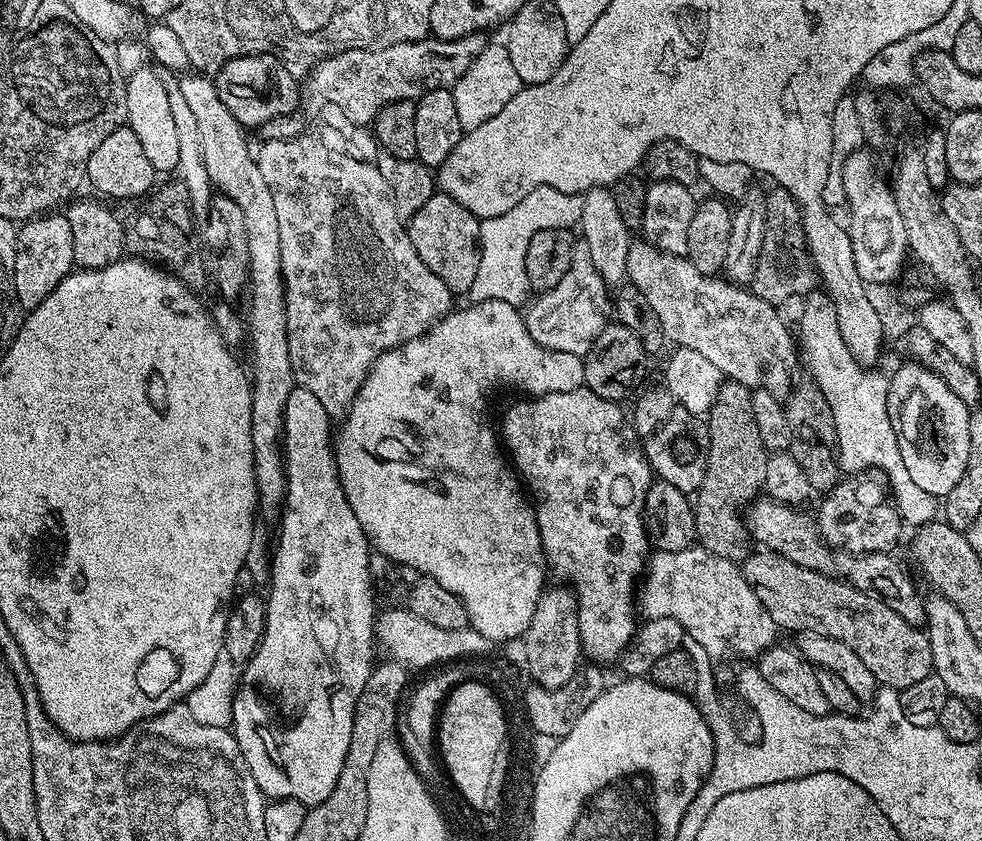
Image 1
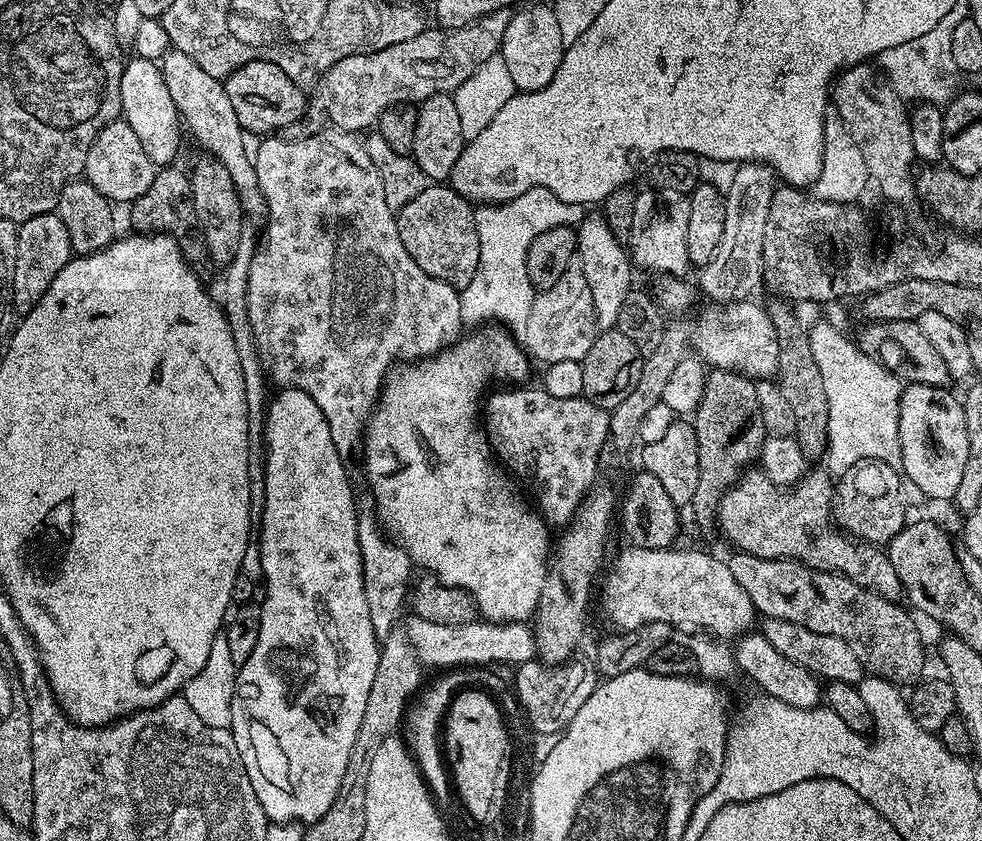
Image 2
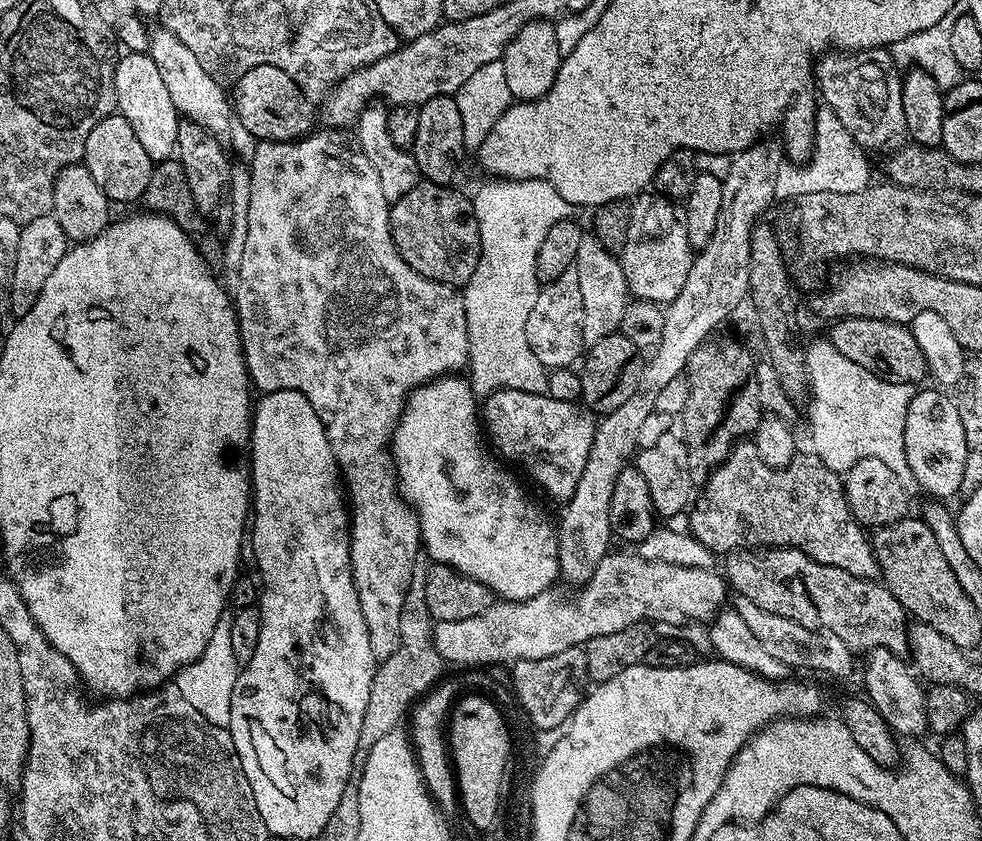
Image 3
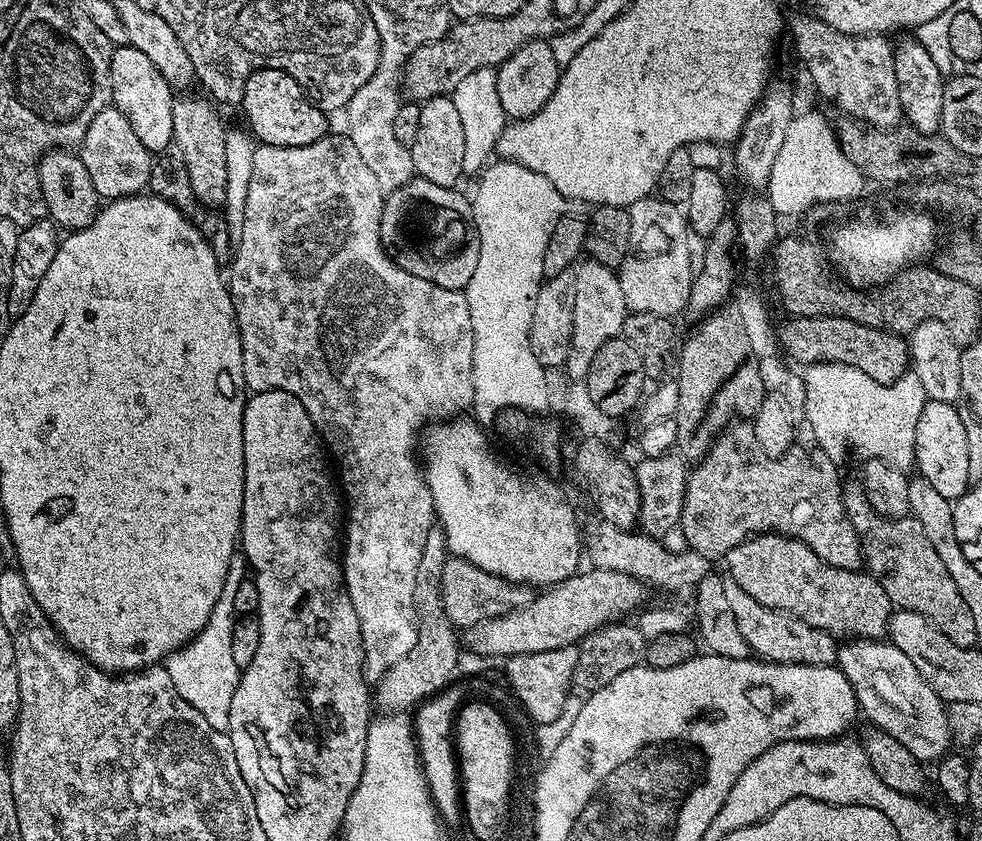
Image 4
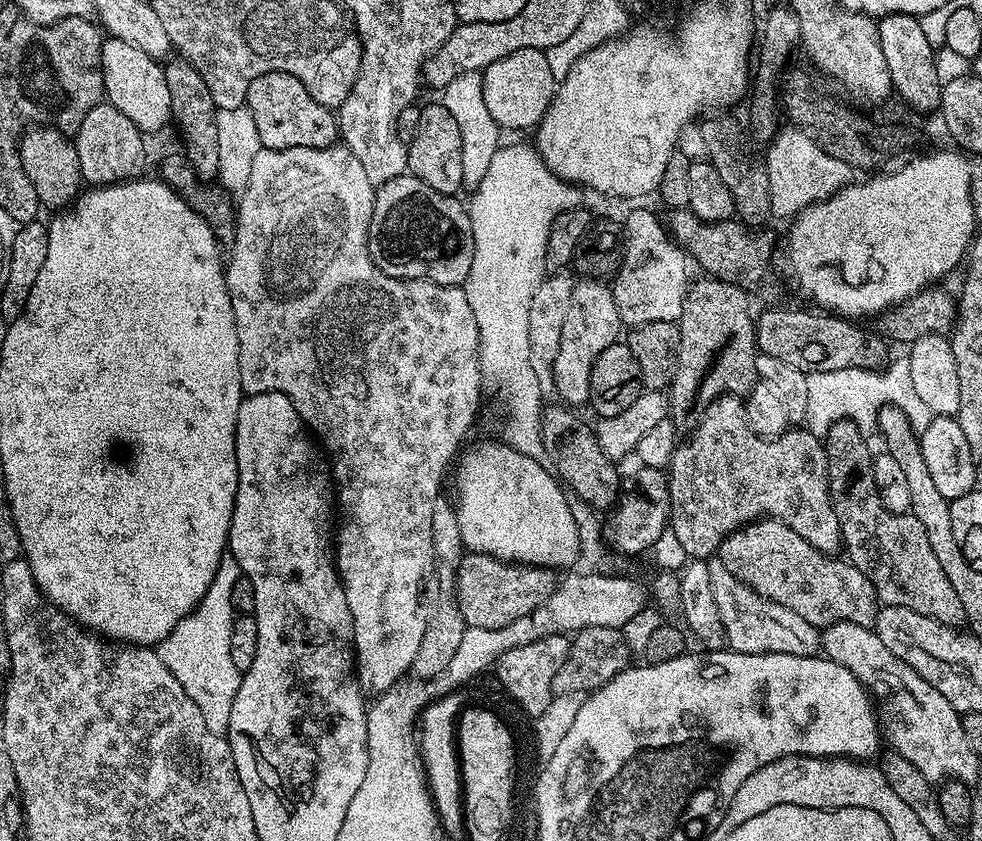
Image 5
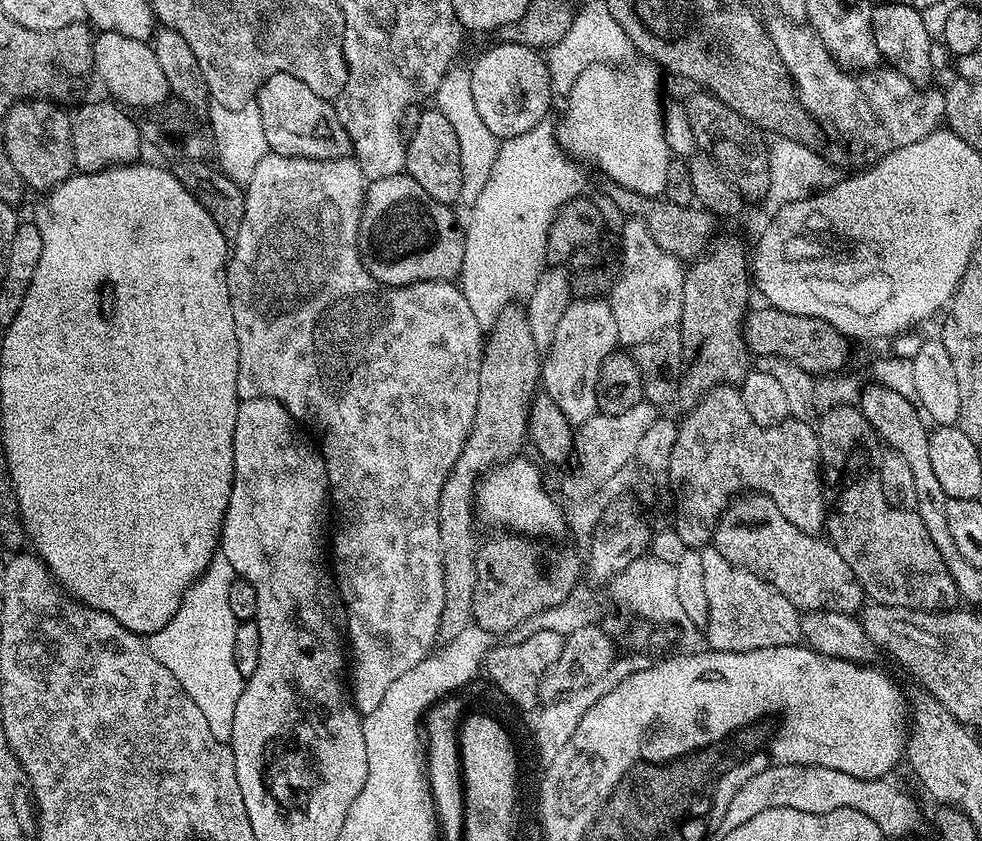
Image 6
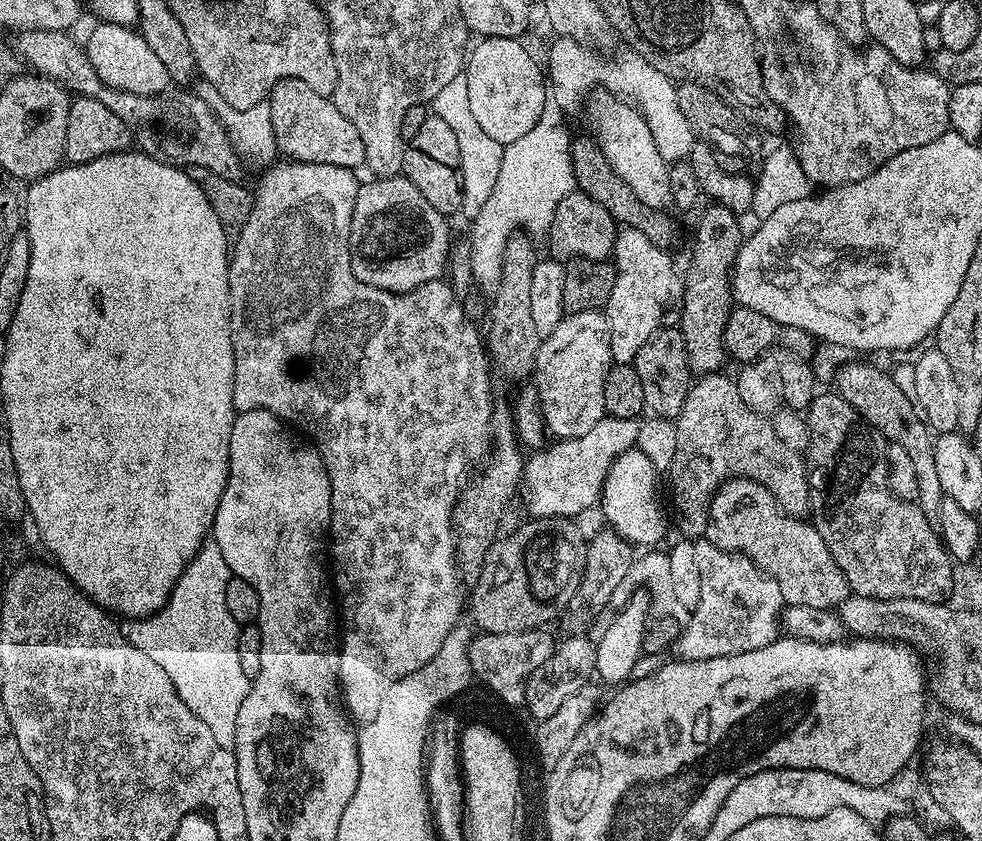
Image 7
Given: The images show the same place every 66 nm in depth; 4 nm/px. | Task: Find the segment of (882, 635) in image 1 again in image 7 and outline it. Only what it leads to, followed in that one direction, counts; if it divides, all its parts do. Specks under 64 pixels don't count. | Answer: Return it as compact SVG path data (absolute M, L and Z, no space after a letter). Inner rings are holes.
M733 478L724 481L708 503L708 525L704 536L714 546L727 552L749 556L782 590L785 605L818 606L839 609L850 589L838 562L830 554L816 525L799 516L791 516L780 503L753 480Z

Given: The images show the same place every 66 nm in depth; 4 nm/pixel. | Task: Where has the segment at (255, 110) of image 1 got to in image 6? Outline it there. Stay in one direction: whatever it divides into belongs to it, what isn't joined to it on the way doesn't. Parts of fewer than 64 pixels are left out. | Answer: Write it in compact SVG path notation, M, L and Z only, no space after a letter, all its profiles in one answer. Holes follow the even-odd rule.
M274 74L267 78L256 92L254 103L258 106L258 114L262 114L262 130L266 134L271 155L297 156L315 160L342 160L351 153L350 134L346 134L346 126L342 126L342 118L338 118L335 103L314 94L314 90L310 90L306 82L294 78L294 74Z

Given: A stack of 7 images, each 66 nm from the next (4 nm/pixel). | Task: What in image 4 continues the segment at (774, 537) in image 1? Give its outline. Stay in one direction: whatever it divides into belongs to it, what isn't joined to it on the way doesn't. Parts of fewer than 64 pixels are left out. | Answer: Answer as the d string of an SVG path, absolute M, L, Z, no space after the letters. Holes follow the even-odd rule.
M733 422L712 441L708 452L689 471L682 514L678 532L684 535L689 549L711 562L723 561L724 556L734 546L752 536L775 532L777 536L792 536L798 542L810 546L822 562L838 566L842 570L857 570L864 555L860 549L860 539L846 514L842 479L837 461L831 460L818 446L800 448L793 446L789 452L771 456L758 446L751 423Z

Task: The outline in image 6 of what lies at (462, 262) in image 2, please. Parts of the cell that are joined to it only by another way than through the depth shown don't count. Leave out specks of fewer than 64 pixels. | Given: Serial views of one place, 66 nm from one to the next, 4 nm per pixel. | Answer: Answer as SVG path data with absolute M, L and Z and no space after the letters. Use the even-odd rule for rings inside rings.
M404 172L371 181L364 194L358 234L360 260L368 273L378 282L390 286L406 286L427 280L455 281L462 270L464 233L461 225L456 225L456 216L452 211L449 205L438 202L438 198L430 198L430 194L426 194L426 190L422 190L413 177Z

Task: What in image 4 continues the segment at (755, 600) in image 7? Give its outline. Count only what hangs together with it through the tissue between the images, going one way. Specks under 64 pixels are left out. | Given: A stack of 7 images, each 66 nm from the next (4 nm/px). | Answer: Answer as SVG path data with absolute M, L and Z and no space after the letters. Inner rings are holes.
M732 579L724 580L726 602L734 614L734 622L738 622L738 630L742 630L742 638L746 638L749 649L759 659L773 664L805 664L806 666L826 666L836 664L837 637L829 632L818 630L788 612L781 612L778 608L767 608L762 602L754 602L742 586L738 586Z

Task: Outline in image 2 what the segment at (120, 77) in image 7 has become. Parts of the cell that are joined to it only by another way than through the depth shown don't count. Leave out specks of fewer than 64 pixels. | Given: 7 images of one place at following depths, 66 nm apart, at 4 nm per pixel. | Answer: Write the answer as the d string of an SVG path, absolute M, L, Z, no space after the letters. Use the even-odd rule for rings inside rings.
M139 58L129 59L122 70L120 79L122 119L128 123L130 130L146 149L150 162L157 166L168 166L180 152L180 132L182 121L174 106L174 98L170 98L170 89L166 86L166 78L162 74L159 63L155 60Z

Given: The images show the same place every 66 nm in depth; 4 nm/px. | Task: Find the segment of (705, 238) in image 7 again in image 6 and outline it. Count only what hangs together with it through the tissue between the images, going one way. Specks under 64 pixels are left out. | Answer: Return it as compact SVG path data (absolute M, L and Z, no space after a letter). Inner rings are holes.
M728 236L719 240L691 261L684 274L682 306L686 306L686 328L702 338L696 348L684 348L700 352L696 364L690 366L690 374L684 374L680 382L678 404L684 410L692 409L701 396L719 384L739 385L750 371L750 353L748 343L744 341L744 317L750 311L750 264L746 259L746 248L744 252L738 237Z

